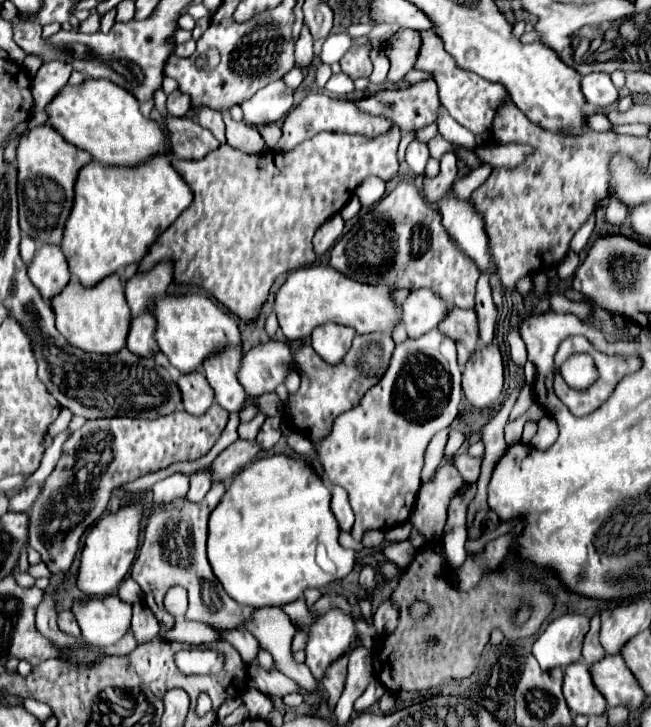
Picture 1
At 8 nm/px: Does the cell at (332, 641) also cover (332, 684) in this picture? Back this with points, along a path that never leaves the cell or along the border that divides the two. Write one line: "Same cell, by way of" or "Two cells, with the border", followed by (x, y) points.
Two cells, with the border (319, 685), (329, 666), (346, 655), (357, 636)

